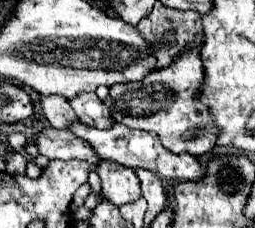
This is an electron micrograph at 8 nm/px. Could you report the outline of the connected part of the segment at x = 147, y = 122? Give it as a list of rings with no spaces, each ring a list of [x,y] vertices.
[[[189,48],[177,58],[169,68],[159,72],[149,72],[143,80],[111,86],[109,96],[103,100],[111,112],[111,118],[127,128],[155,132],[161,138],[161,144],[175,152],[189,152],[193,156],[207,154],[217,140],[217,128],[209,110],[195,100],[203,84],[203,64],[199,50]]]

